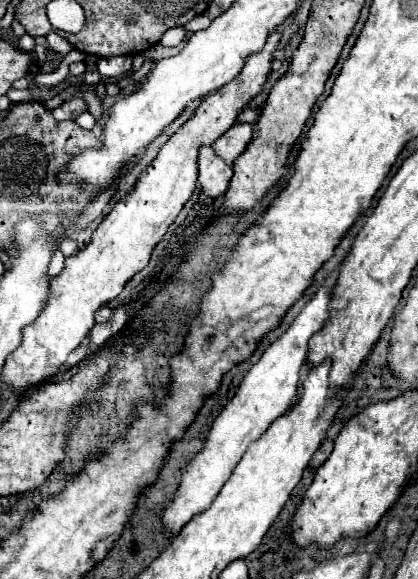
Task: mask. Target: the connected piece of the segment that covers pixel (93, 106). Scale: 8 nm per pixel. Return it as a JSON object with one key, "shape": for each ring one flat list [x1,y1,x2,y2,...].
{"shape":[[84,90,84,92,82,92,82,98,84,98,86,104,88,104,88,112,90,112,94,118,100,118,102,110,100,110,100,100,98,100,96,92,94,92,94,90]]}

